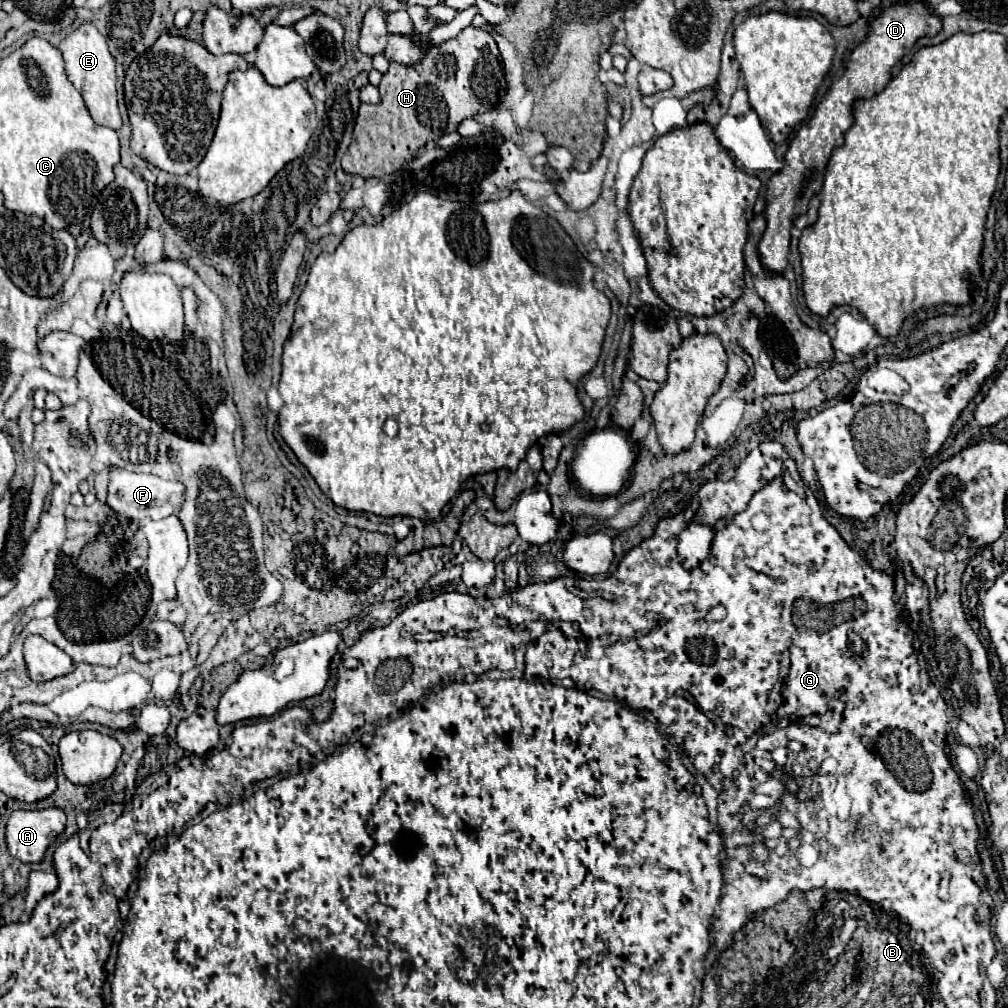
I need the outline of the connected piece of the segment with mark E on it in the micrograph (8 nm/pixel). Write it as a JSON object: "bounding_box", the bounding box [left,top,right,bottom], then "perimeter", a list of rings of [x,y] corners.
{"bounding_box":[59,23,121,129],"perimeter":[[[83,23],[77,31],[73,31],[61,45],[59,51],[65,59],[65,69],[71,79],[71,83],[77,87],[77,91],[83,95],[83,101],[87,105],[89,115],[97,125],[105,125],[111,129],[121,127],[121,115],[117,109],[117,89],[115,89],[115,59],[111,57],[107,49],[105,37],[97,31],[95,25]]]}

